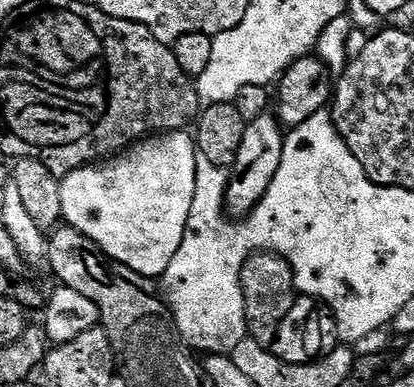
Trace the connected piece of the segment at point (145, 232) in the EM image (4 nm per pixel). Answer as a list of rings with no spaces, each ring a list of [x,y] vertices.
[[[186,130],[168,131],[132,143],[110,161],[70,171],[59,185],[66,226],[85,233],[120,268],[158,280],[185,237],[189,205],[193,205],[196,154],[194,138]]]

